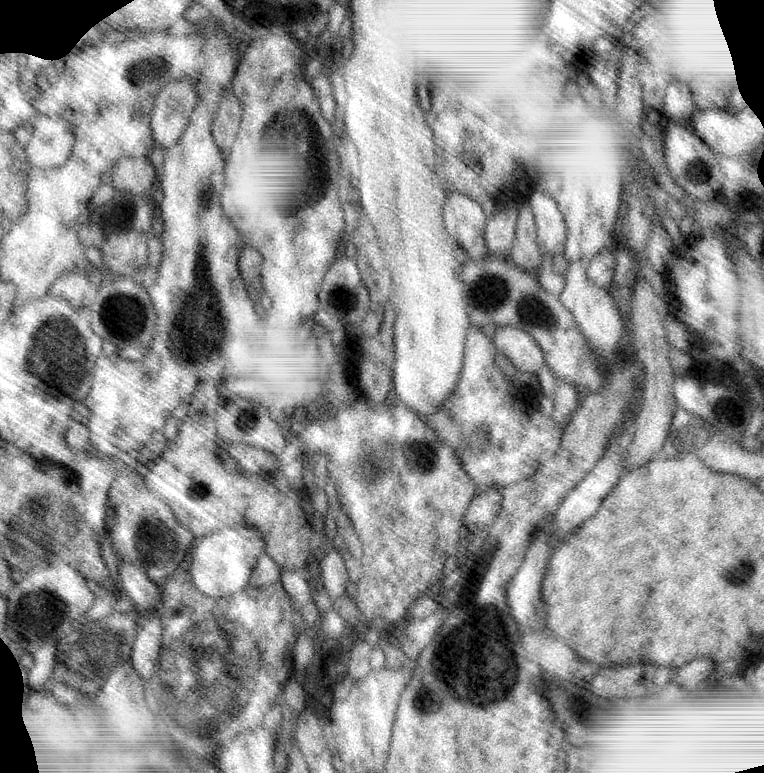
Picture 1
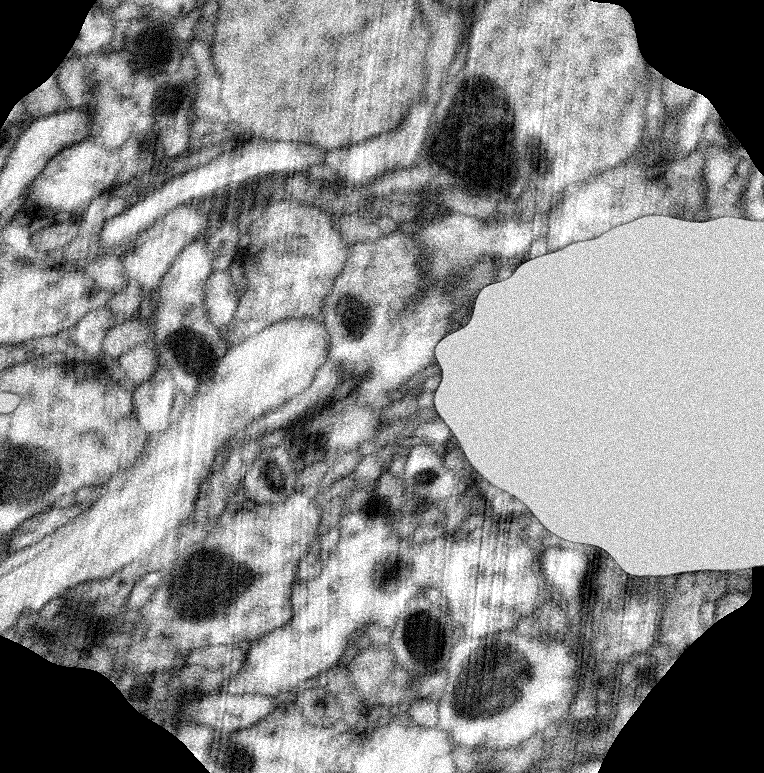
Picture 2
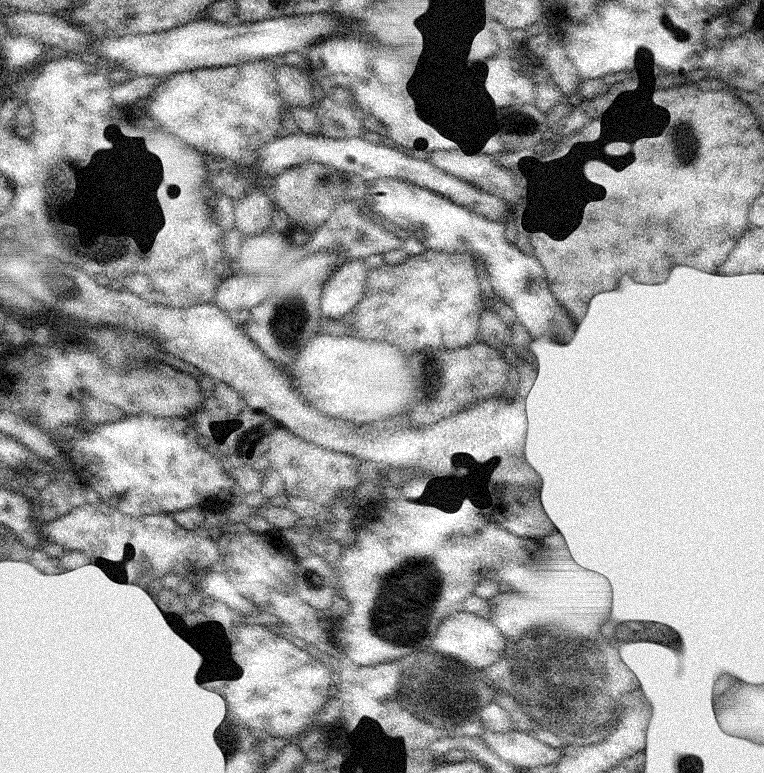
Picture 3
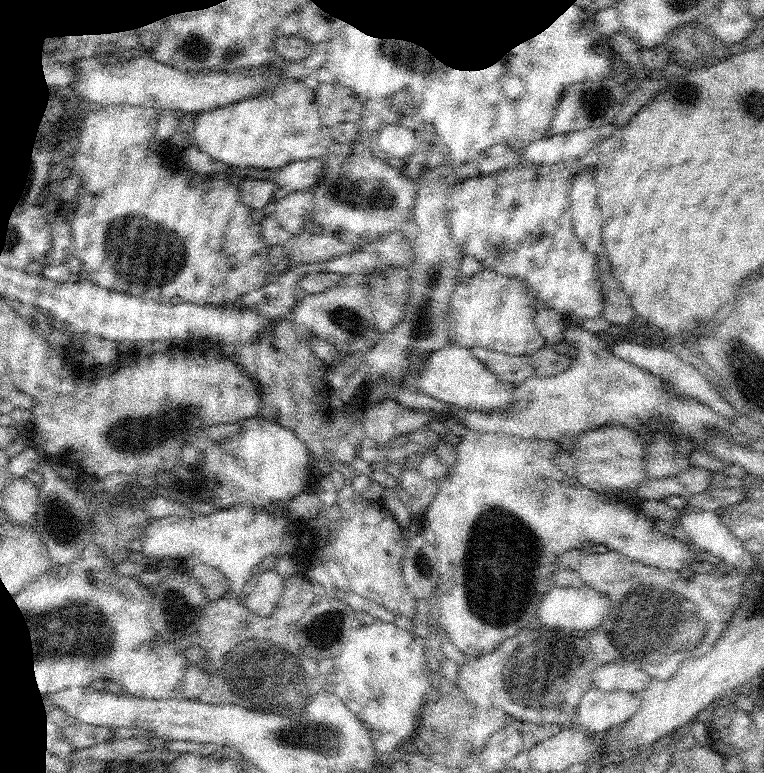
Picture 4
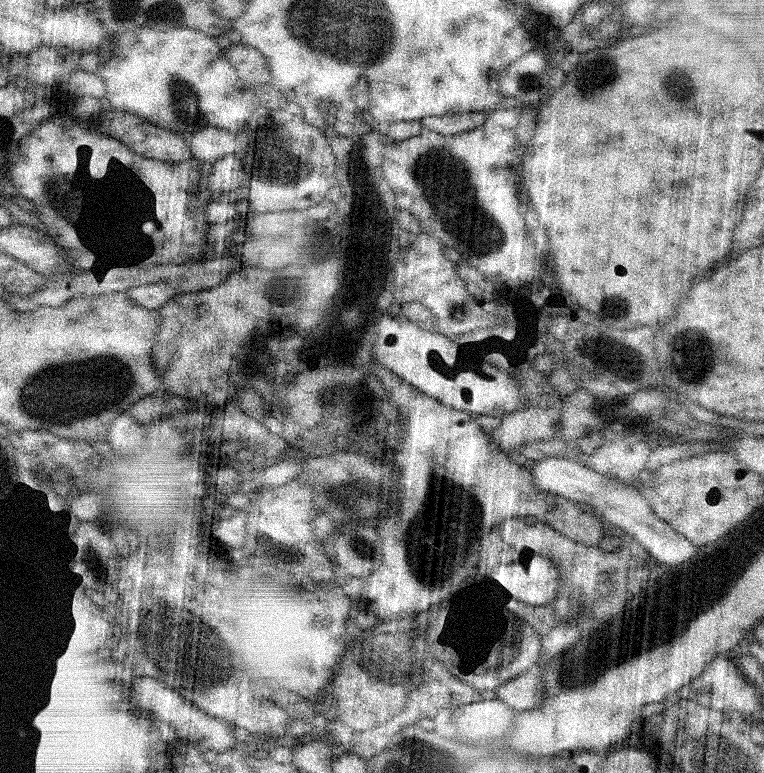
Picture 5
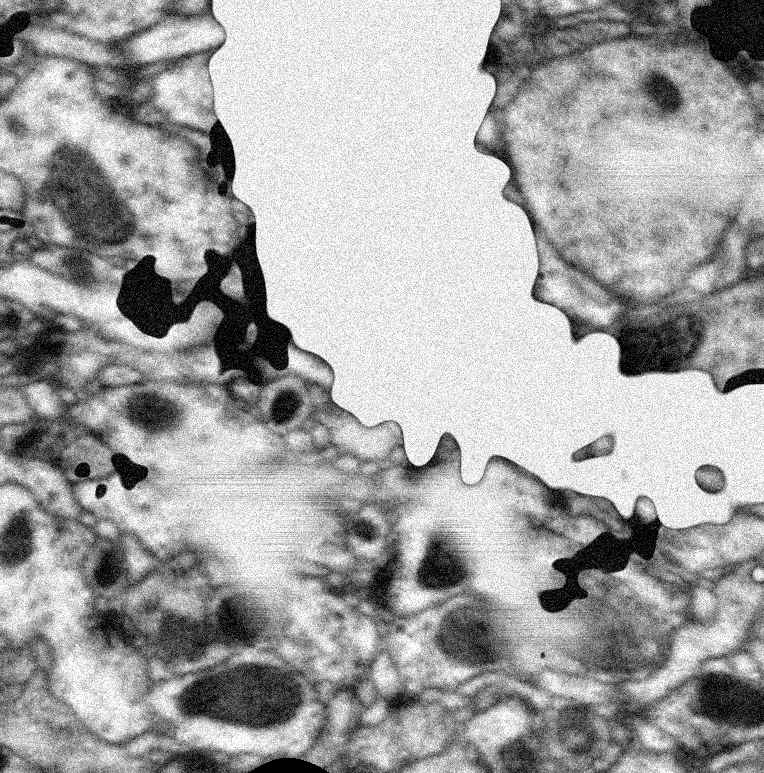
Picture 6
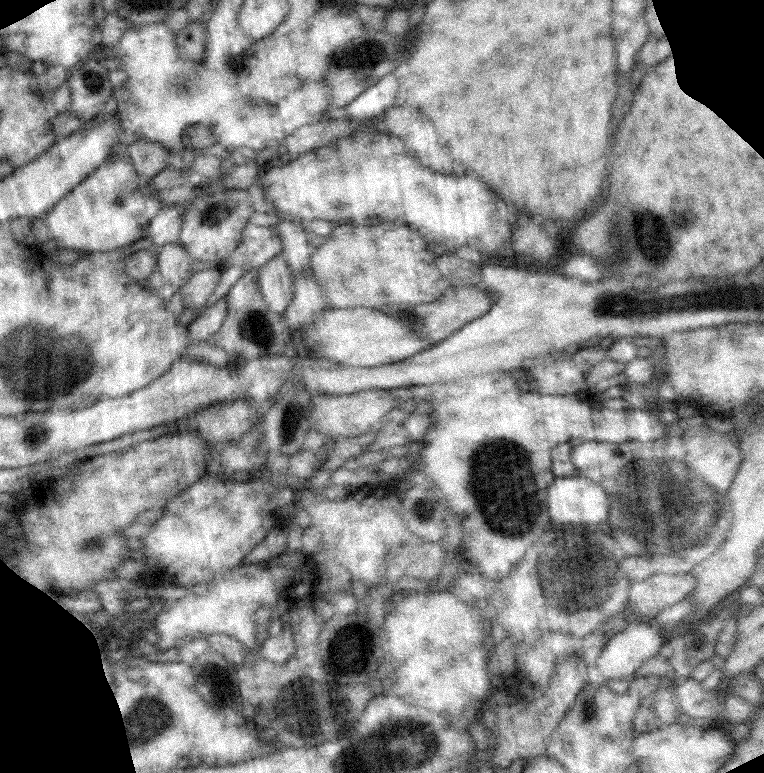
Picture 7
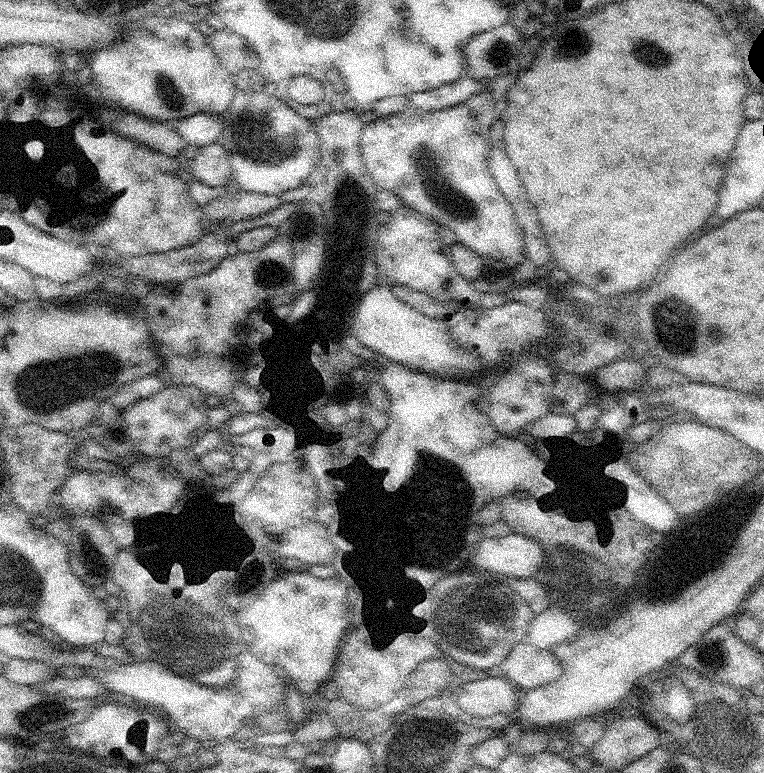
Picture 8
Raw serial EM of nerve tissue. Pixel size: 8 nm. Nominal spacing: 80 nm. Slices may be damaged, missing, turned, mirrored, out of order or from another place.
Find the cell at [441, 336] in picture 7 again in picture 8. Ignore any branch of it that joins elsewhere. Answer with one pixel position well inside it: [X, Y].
[418, 301]

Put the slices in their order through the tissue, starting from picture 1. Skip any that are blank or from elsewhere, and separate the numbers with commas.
1, 2, 6, 3, 7, 4, 8, 5

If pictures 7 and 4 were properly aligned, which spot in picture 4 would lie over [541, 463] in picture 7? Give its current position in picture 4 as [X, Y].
[547, 564]

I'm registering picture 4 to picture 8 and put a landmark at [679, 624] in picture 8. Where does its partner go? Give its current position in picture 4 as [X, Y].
[748, 657]

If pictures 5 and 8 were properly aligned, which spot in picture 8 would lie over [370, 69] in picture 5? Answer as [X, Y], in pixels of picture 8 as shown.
[346, 48]

